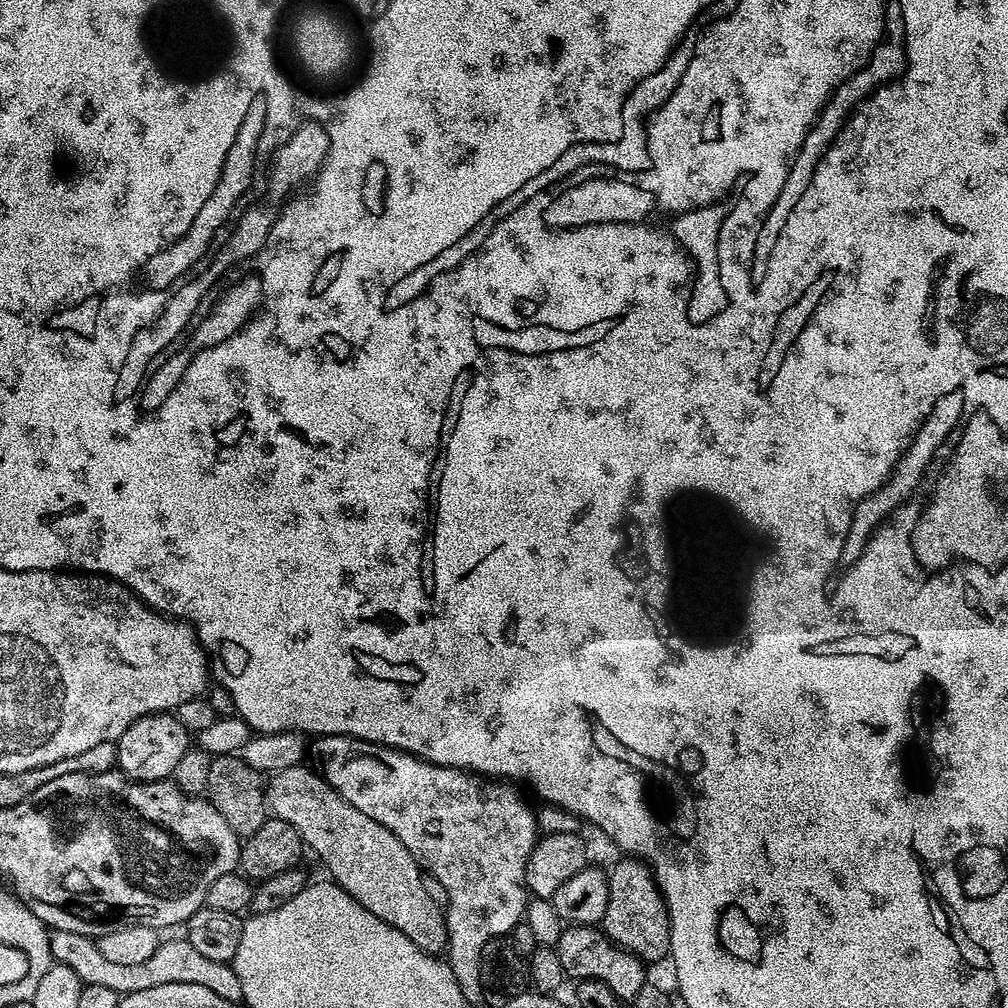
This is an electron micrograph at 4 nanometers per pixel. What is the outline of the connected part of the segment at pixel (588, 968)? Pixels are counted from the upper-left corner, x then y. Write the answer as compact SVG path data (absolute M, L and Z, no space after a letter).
M573 924L565 927L554 945L562 962L565 977L573 981L600 980L622 1001L633 1000L644 989L645 961L638 959L633 952L617 948L599 927L586 924Z

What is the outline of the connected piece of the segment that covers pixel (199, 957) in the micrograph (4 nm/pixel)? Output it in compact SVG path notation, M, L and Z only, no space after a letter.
M55 930L48 937L48 950L51 959L58 964L70 966L74 974L78 974L81 985L107 986L121 994L150 990L154 986L166 986L170 982L206 986L206 990L214 990L218 998L226 998L237 1002L243 1001L242 982L238 982L238 974L234 974L231 963L213 962L205 958L201 952L186 938L180 940L161 939L146 962L137 962L134 966L121 966L118 962L110 962L98 951L95 939L82 934L70 934L70 930Z

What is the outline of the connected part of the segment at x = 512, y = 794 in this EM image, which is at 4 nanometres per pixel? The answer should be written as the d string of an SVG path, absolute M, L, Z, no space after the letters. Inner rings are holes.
M322 736L313 744L316 745L311 745L311 755L316 755L318 771L329 786L350 806L362 810L366 818L384 824L410 850L416 865L442 882L448 899L444 912L444 925L448 928L446 963L464 997L472 1005L479 1005L480 995L486 992L480 978L480 955L486 942L496 936L508 936L524 918L524 875L528 855L538 839L537 813L528 809L511 783L481 778L462 768L431 764L398 748L355 740L353 736Z

